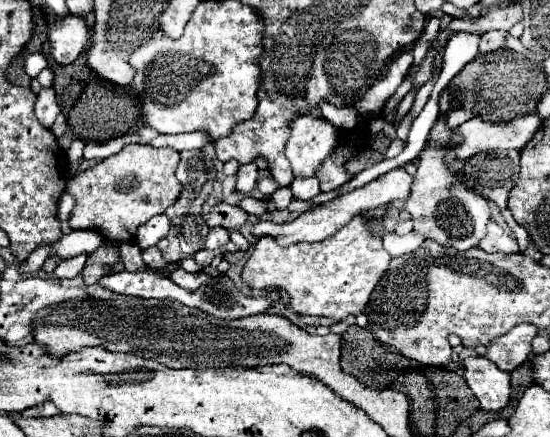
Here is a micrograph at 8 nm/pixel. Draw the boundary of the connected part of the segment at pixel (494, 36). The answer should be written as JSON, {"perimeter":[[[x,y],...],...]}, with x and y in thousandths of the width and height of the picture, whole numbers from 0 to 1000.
{"perimeter":[[[902,66],[876,76],[873,80],[873,126],[920,112],[920,85],[924,85],[920,71],[902,71]]]}

